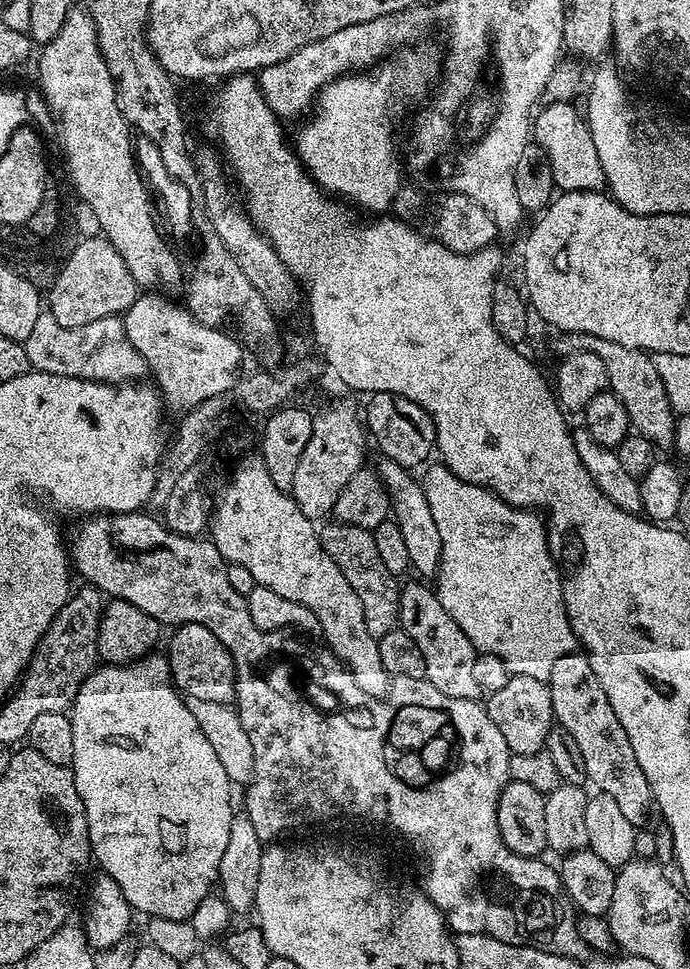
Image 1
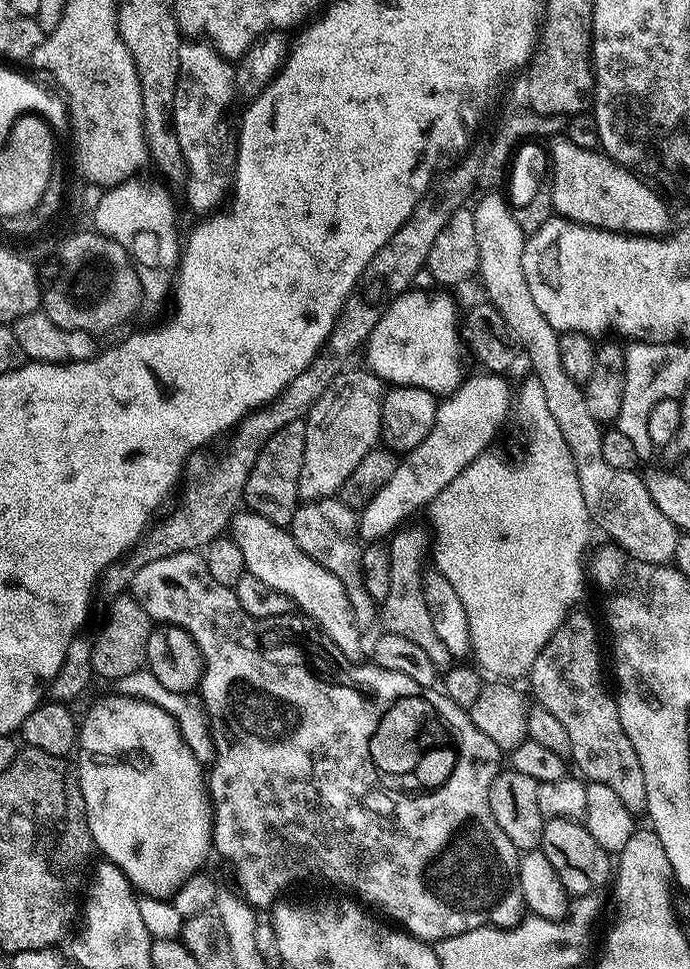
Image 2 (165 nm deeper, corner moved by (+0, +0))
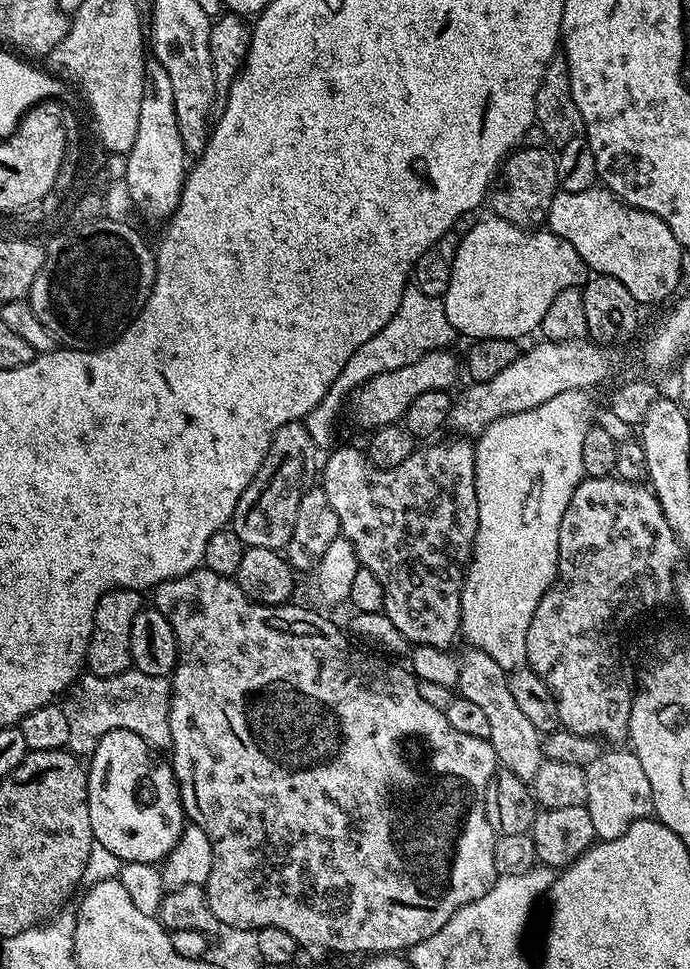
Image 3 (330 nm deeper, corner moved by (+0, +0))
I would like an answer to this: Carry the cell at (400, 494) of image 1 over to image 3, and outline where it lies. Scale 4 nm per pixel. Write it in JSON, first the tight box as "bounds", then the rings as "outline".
{"bounds":[456,646,544,782],"outline":[[[468,646],[464,653],[459,653],[460,669],[456,688],[459,695],[465,696],[474,706],[486,714],[486,722],[490,722],[488,740],[496,755],[499,767],[510,770],[510,774],[518,774],[526,782],[531,782],[534,774],[538,774],[538,766],[544,761],[540,750],[542,733],[522,715],[522,710],[514,703],[508,685],[508,672],[490,658],[482,650]]]}

